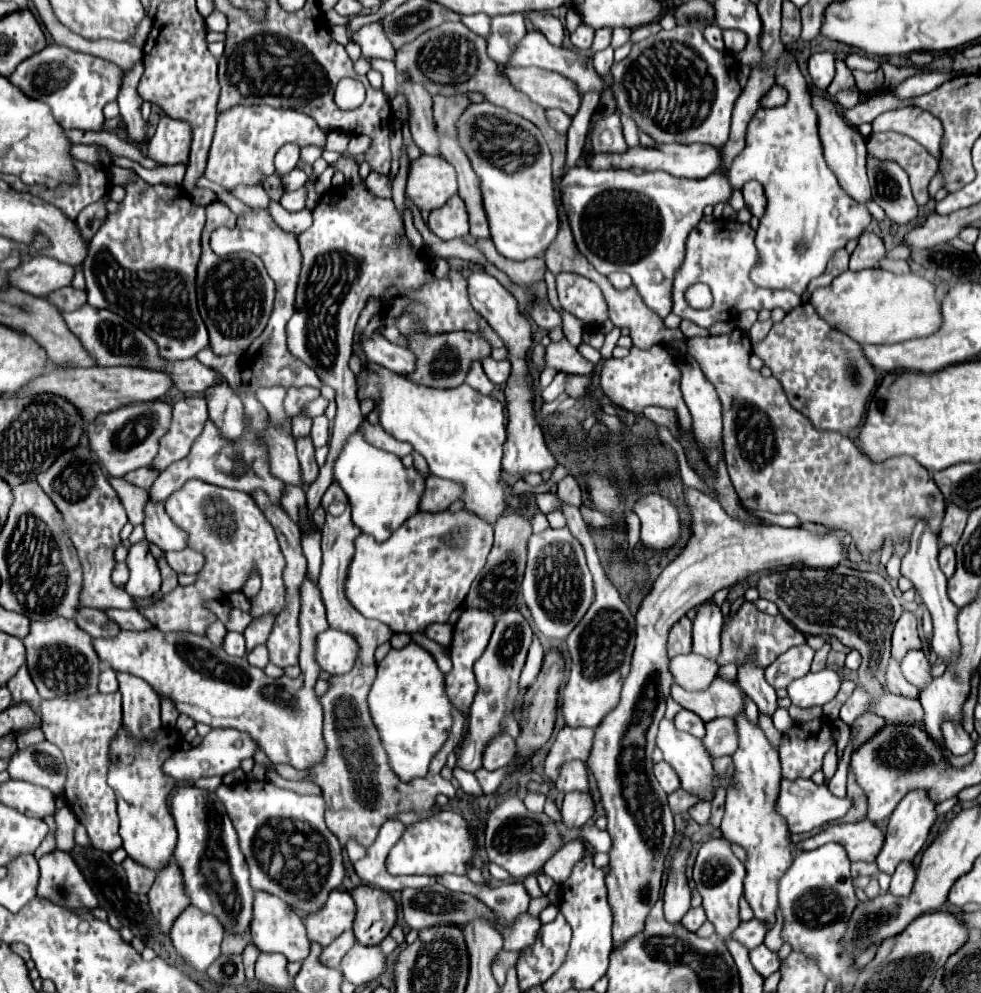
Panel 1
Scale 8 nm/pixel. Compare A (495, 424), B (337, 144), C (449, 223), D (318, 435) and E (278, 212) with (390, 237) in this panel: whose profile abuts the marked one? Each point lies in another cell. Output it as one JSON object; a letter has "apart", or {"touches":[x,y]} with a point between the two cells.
{"A":{"touches":[357,389]},"B":"apart","C":"apart","D":{"touches":[330,434]},"E":{"touches":[310,225]}}

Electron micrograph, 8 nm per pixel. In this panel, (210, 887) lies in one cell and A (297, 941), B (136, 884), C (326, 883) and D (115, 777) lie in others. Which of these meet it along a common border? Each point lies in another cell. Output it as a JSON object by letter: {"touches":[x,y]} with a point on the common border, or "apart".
{"A":{"touches":[251,908]},"B":"apart","C":{"touches":[237,838]},"D":{"touches":[173,821]}}

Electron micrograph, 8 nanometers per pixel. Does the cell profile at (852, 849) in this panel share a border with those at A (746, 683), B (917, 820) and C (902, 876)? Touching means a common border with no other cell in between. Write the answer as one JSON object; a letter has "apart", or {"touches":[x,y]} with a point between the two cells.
{"A":"apart","B":{"touches":[880,848]},"C":"apart"}

